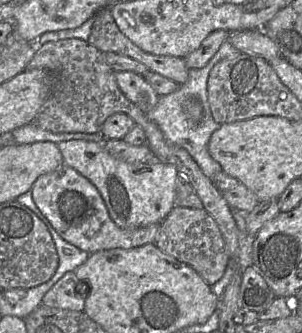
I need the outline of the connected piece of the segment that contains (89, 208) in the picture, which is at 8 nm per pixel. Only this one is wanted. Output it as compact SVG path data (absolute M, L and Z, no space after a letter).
M65 163L55 171L38 177L30 191L33 201L61 238L89 255L102 250L132 249L154 244L160 228L160 223L132 229L116 225L97 188Z

